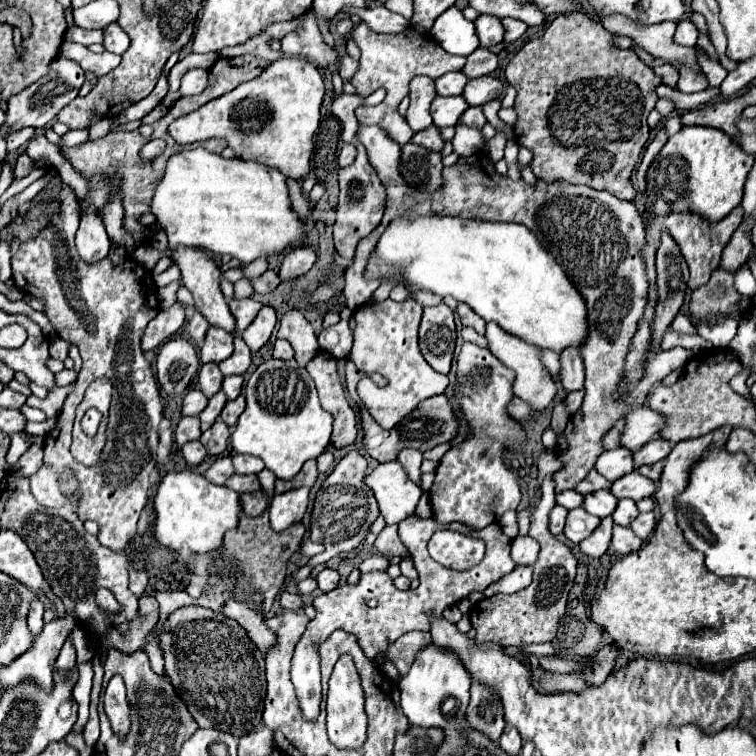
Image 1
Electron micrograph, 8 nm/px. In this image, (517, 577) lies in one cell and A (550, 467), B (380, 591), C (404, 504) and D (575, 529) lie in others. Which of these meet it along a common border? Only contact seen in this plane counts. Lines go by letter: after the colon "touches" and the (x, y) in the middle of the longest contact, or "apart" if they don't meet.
A: apart
B: touches (500, 578)
C: apart
D: apart

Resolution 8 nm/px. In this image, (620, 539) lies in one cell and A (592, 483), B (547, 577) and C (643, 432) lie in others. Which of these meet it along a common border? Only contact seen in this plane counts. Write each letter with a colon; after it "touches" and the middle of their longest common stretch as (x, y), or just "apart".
A: apart
B: apart
C: apart

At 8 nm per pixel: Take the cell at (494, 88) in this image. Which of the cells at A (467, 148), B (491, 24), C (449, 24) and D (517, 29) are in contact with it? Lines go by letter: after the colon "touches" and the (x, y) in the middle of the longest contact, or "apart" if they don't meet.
A: apart
B: apart
C: apart
D: apart

